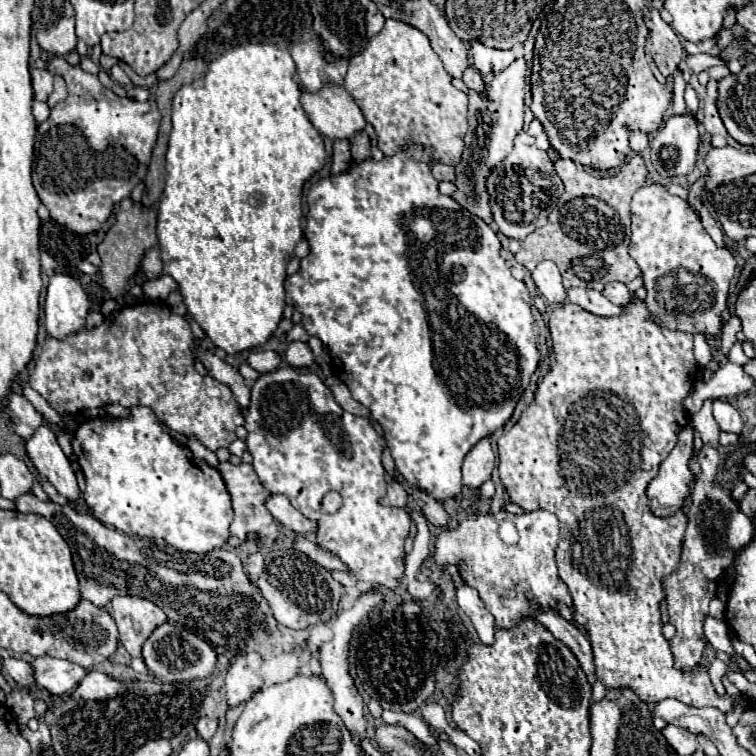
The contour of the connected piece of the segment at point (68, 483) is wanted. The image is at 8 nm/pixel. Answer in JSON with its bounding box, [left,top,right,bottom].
[26,424,80,502]

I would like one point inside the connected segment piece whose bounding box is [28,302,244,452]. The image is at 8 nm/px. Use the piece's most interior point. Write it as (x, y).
(142, 356)

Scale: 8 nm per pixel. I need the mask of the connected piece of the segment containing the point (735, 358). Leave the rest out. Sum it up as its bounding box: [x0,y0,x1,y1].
[729,342,749,366]

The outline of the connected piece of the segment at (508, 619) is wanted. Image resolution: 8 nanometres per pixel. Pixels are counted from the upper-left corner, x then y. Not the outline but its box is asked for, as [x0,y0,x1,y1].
[434,510,570,628]

